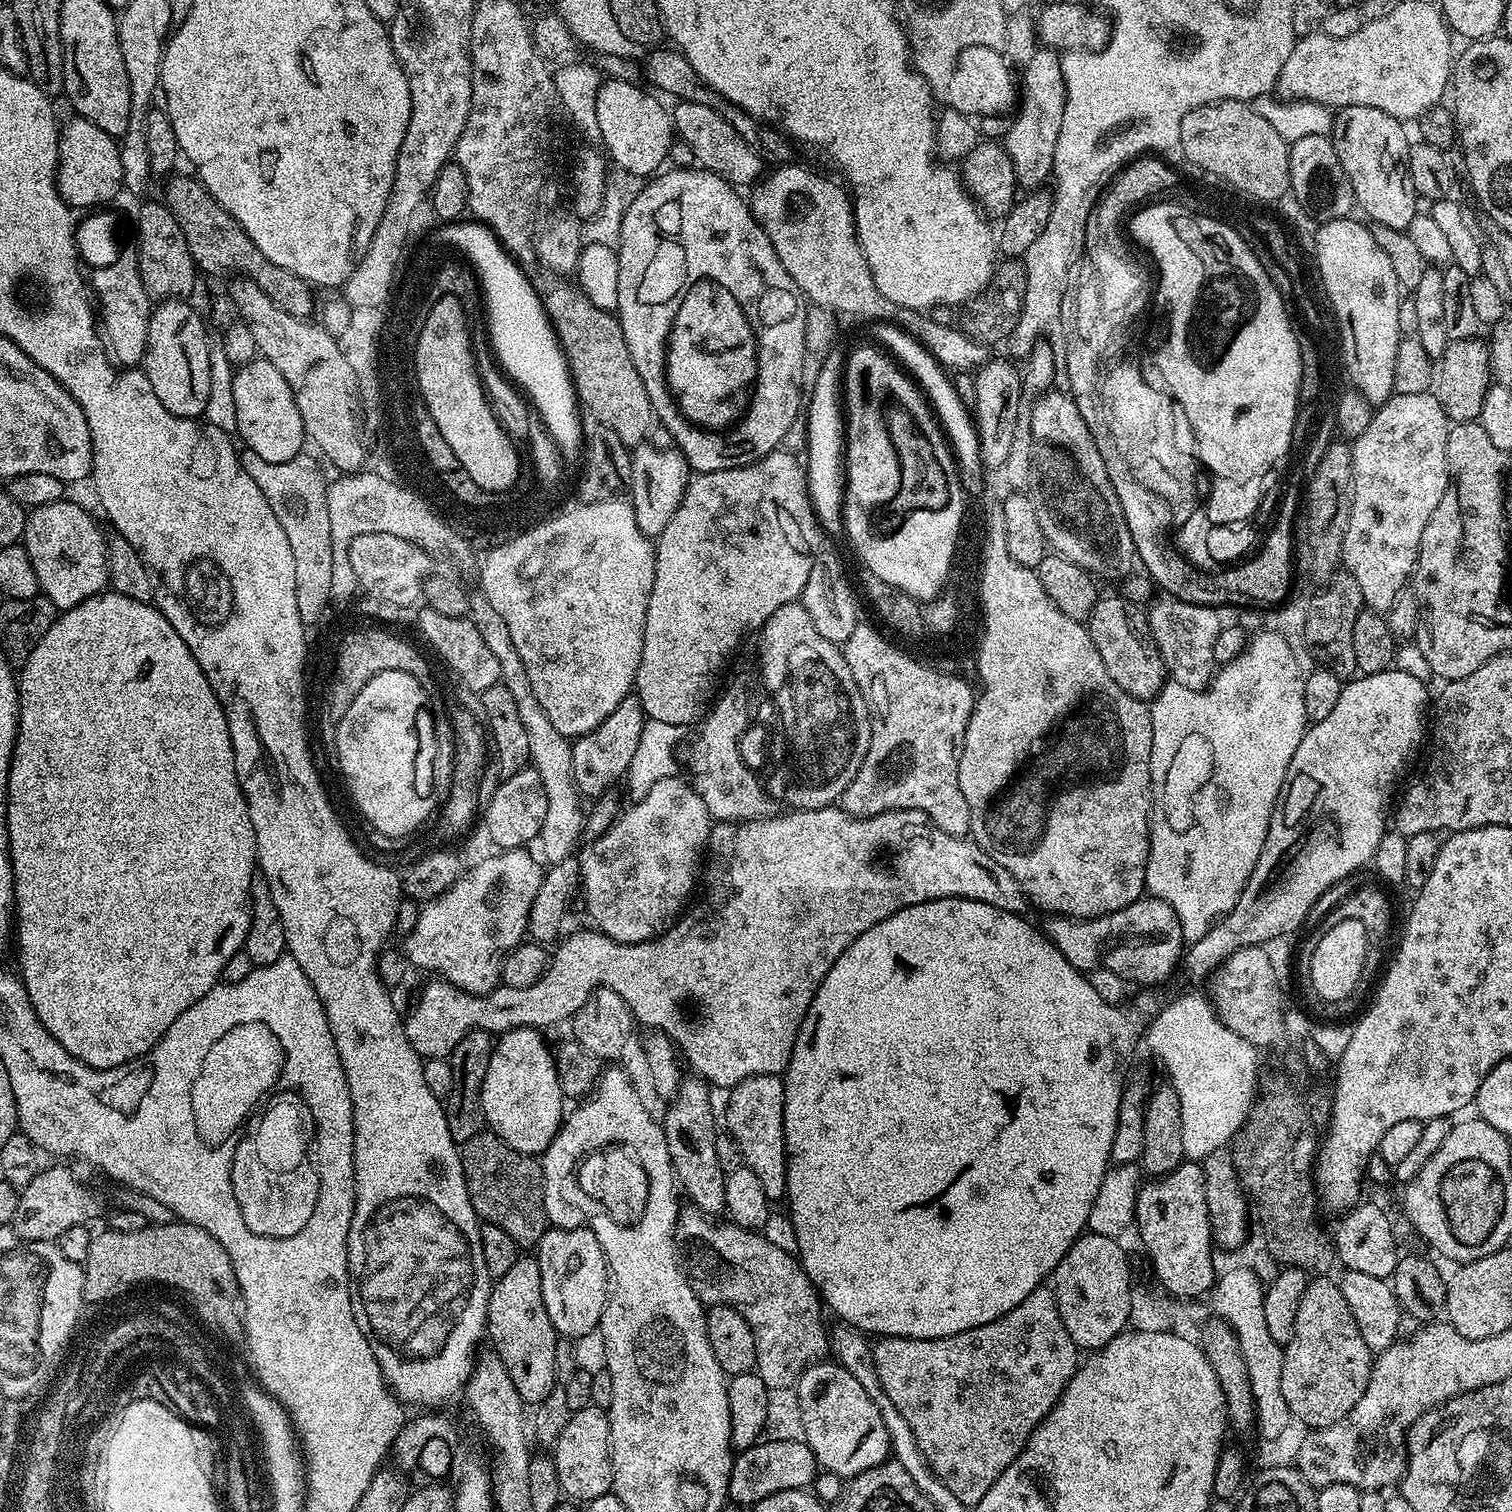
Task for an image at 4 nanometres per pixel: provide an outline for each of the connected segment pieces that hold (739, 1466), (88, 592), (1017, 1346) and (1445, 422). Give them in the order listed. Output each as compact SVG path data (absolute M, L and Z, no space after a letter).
M764 1438L748 1449L735 1453L728 1475L728 1500L731 1503L751 1506L775 1492L807 1489L816 1472L818 1473L816 1456L803 1440L778 1441Z
M71 498L31 509L22 543L26 554L30 554L30 562L34 562L41 593L57 610L78 606L109 587L106 535L96 525L95 518Z
M1044 1286L1037 1288L1021 1304L1011 1308L1004 1316L999 1316L998 1319L977 1328L971 1328L953 1336L943 1336L937 1340L912 1340L909 1336L890 1336L881 1339L880 1345L878 1343L875 1345L876 1372L882 1390L910 1424L914 1438L917 1439L922 1454L928 1459L933 1474L967 1506L976 1505L984 1497L986 1490L990 1490L990 1486L994 1486L994 1482L1000 1477L1002 1470L1006 1470L1006 1466L1010 1466L1010 1462L1014 1462L1014 1458L1018 1458L1018 1454L1026 1446L1030 1434L1044 1421L1045 1414L1056 1405L1056 1399L1064 1393L1064 1387L1070 1382L1070 1378L1078 1367L1078 1359L1076 1360L1078 1345L1070 1338L1070 1334L1062 1322L1055 1295L1049 1289L1047 1292L1046 1288Z
M1431 391L1422 394L1393 394L1385 404L1379 405L1373 411L1370 418L1370 426L1366 426L1366 430L1362 430L1362 434L1357 440L1351 441L1352 450L1352 505L1350 506L1350 514L1348 515L1348 525L1344 531L1344 541L1342 542L1342 550L1340 551L1340 559L1342 561L1343 571L1349 572L1354 578L1354 582L1358 582L1358 590L1362 590L1362 598L1365 605L1371 611L1381 614L1387 613L1391 609L1392 604L1401 599L1403 590L1409 583L1412 570L1416 566L1418 558L1418 546L1422 538L1422 530L1426 526L1426 522L1430 522L1430 514L1434 514L1438 502L1442 502L1442 494L1446 494L1446 486L1448 485L1448 463L1446 462L1446 438L1448 437L1448 429L1450 421L1448 415L1444 413L1444 408L1438 402L1438 398Z

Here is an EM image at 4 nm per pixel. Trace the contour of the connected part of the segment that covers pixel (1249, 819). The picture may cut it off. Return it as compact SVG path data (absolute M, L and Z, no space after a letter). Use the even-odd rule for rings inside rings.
M1279 631L1260 632L1253 635L1248 641L1248 647L1241 652L1238 658L1223 665L1215 673L1211 685L1199 692L1190 690L1186 686L1175 682L1165 683L1151 701L1152 710L1152 745L1150 746L1150 778L1152 779L1152 823L1148 826L1150 850L1146 862L1146 882L1144 883L1148 896L1156 896L1165 900L1176 912L1182 926L1182 934L1188 944L1198 942L1212 929L1214 922L1227 916L1228 911L1238 902L1254 865L1258 862L1258 854L1262 854L1262 846L1266 842L1266 830L1270 826L1270 818L1276 809L1280 791L1286 778L1286 770L1290 766L1290 758L1294 758L1294 750L1298 750L1298 742L1302 742L1310 721L1306 718L1304 705L1304 678L1305 673L1300 672L1300 664L1288 645L1289 637ZM1260 700L1272 700L1272 712Z

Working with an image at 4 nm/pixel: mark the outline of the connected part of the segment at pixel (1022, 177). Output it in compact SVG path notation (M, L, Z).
M1043 46L1037 47L1034 58L1030 58L1030 62L1026 62L1022 66L1022 72L1024 72L1024 77L1019 77L1018 80L1018 107L1015 109L1014 115L1016 117L1011 117L1010 123L1007 125L1007 129L1002 136L1002 146L1008 151L1008 156L1012 160L1012 165L1014 166L1014 174L1016 175L1017 185L1024 190L1036 190L1041 186L1047 185L1049 183L1050 177L1052 176L1052 167L1054 166L1054 150L1058 146L1058 130L1062 130L1062 114L1066 110L1066 82L1062 78L1062 66L1060 65L1061 53L1059 51L1053 50L1051 48L1046 48Z

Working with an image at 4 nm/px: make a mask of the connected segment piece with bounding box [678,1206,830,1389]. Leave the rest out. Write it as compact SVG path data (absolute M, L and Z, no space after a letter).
M688 1206L680 1213L678 1221L678 1236L683 1241L682 1248L688 1251L688 1260L686 1256L686 1271L692 1281L692 1288L696 1291L697 1296L705 1305L711 1306L714 1304L725 1304L734 1310L738 1310L738 1314L742 1314L742 1318L746 1318L746 1322L750 1322L750 1326L754 1330L754 1338L756 1339L756 1366L755 1371L759 1372L762 1382L766 1382L769 1389L774 1388L791 1388L800 1378L800 1373L813 1362L820 1362L825 1359L826 1354L830 1352L830 1328L829 1325L824 1325L824 1316L820 1313L822 1309L822 1296L818 1291L812 1279L804 1272L804 1266L800 1263L795 1255L792 1256L784 1248L779 1248L776 1244L771 1244L768 1240L763 1240L760 1234L747 1228L739 1228L734 1223L723 1222L719 1224L719 1219L713 1218L711 1215L705 1214L695 1206Z

